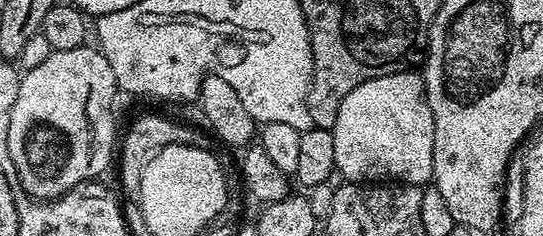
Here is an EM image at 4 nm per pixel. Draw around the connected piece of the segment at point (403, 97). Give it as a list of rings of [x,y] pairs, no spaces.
[[[417,70],[397,71],[356,85],[338,110],[333,128],[336,171],[352,183],[393,181],[398,185],[426,185],[434,177],[434,118],[426,100],[426,82]]]

